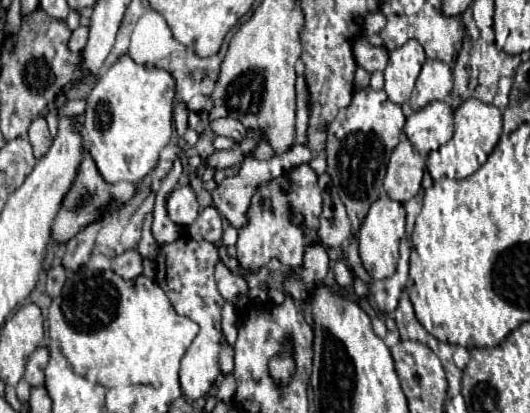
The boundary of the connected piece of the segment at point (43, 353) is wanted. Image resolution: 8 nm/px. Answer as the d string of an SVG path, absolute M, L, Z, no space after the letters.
M38 347L32 353L32 357L28 359L28 365L26 365L26 375L24 375L24 379L30 385L44 385L44 369L48 365L48 359L50 359L48 347Z

